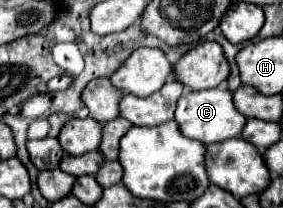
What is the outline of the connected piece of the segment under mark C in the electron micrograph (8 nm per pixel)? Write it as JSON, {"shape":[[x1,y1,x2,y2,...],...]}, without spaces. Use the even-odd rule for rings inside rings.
{"shape":[[205,89,205,91,183,93,183,97,177,101,175,119,185,137,199,139,203,143,221,143,231,137,237,137,247,123,247,117,243,117,237,111,233,103,233,91,229,89]]}

